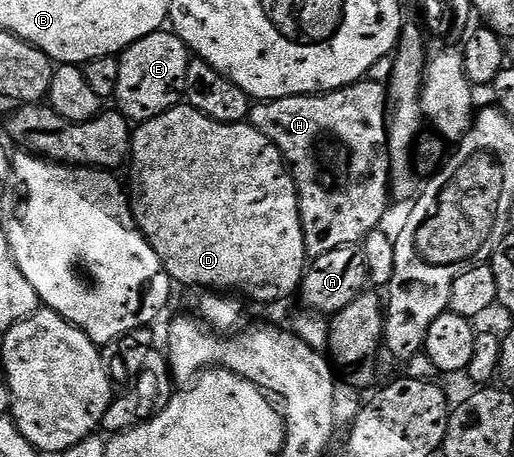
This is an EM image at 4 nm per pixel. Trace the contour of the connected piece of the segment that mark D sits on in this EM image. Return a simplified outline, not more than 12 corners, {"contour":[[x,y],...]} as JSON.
{"contour":[[255,126],[133,131],[134,220],[175,283],[299,293],[298,187]]}

